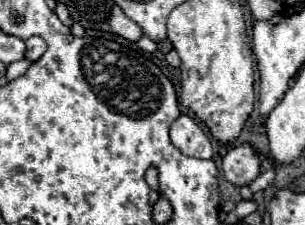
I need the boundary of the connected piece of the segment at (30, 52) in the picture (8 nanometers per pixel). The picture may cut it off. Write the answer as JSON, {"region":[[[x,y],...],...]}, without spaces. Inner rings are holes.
{"region":[[[30,37],[30,39],[26,39],[26,59],[30,59],[30,61],[38,61],[40,57],[42,57],[42,53],[46,51],[46,43],[44,43],[44,39],[40,39],[40,37]]]}

